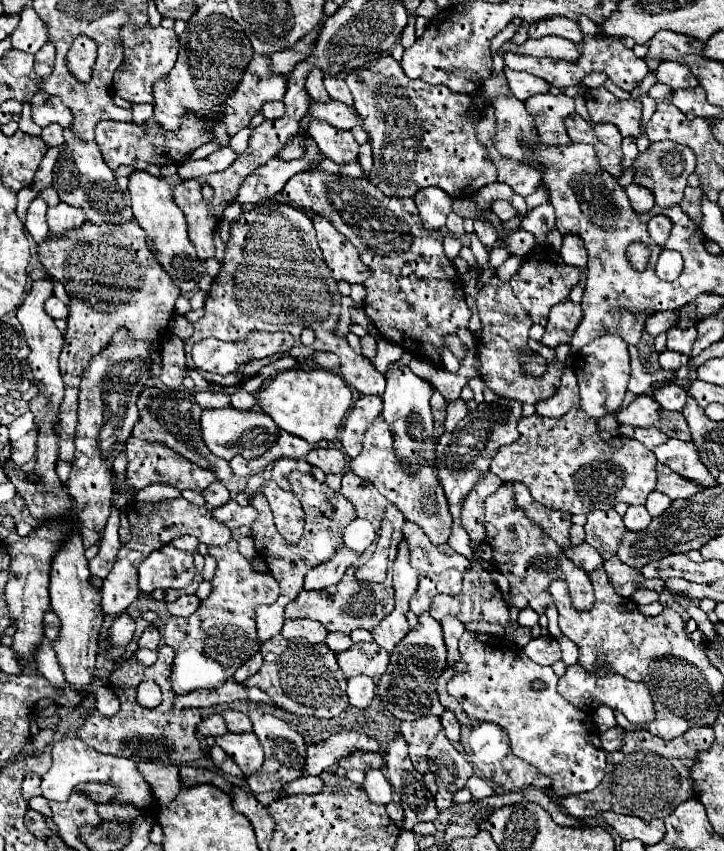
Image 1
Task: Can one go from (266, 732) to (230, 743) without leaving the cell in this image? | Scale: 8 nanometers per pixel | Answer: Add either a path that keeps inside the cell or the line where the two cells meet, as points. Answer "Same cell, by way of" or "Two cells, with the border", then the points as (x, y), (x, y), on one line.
Two cells, with the border (246, 777), (258, 773), (259, 769), (261, 769), (262, 764), (264, 763), (264, 751), (262, 750), (261, 744), (258, 742), (257, 736), (252, 732)

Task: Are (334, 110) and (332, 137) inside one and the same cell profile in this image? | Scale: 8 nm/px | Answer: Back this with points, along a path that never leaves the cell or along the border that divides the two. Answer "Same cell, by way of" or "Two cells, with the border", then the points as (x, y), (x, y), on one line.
Two cells, with the border (304, 132), (309, 124), (309, 119), (312, 118), (319, 118), (332, 123), (335, 127), (351, 130)

